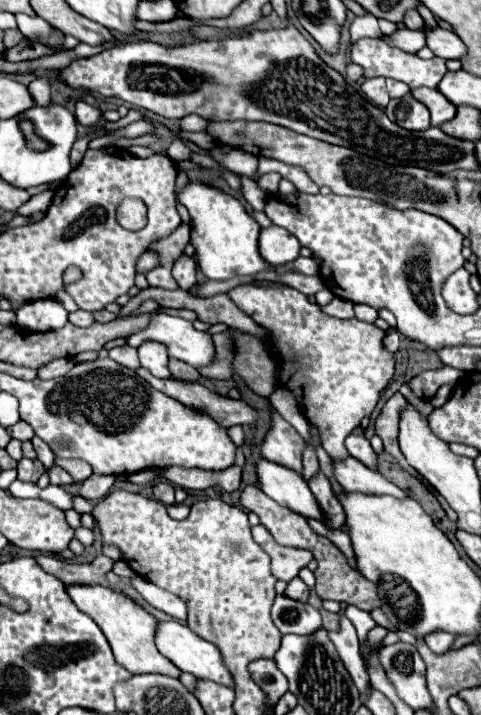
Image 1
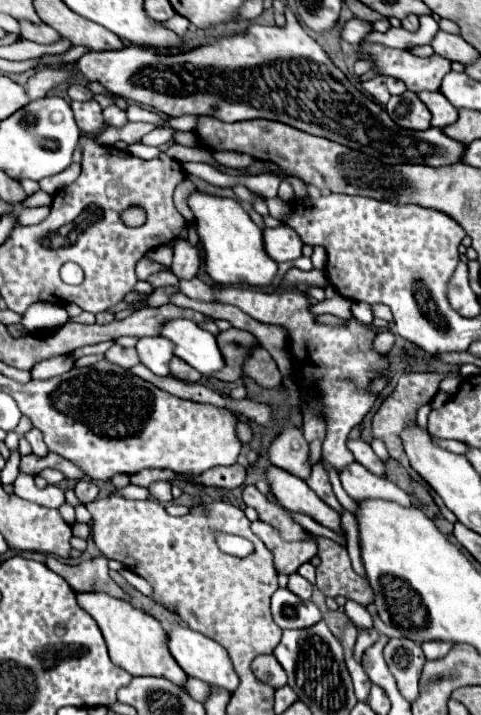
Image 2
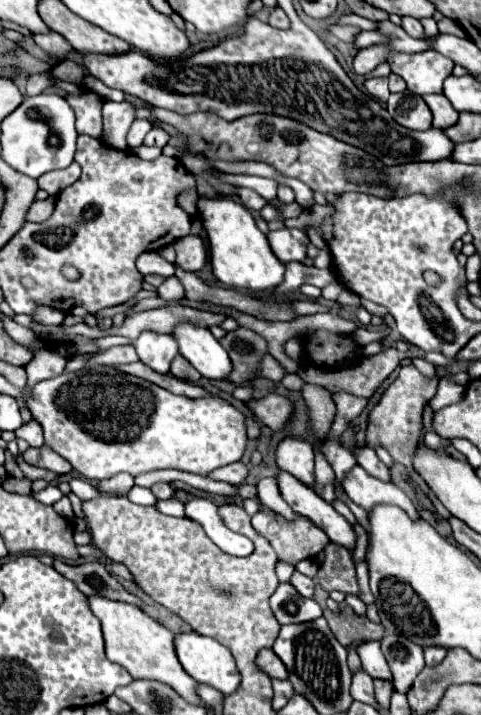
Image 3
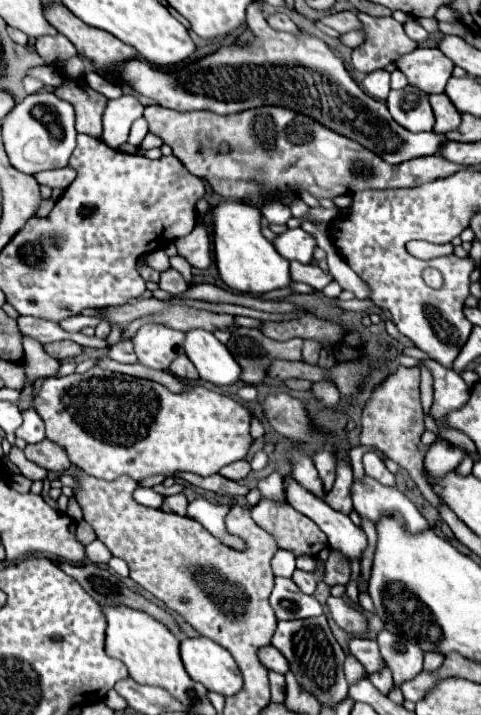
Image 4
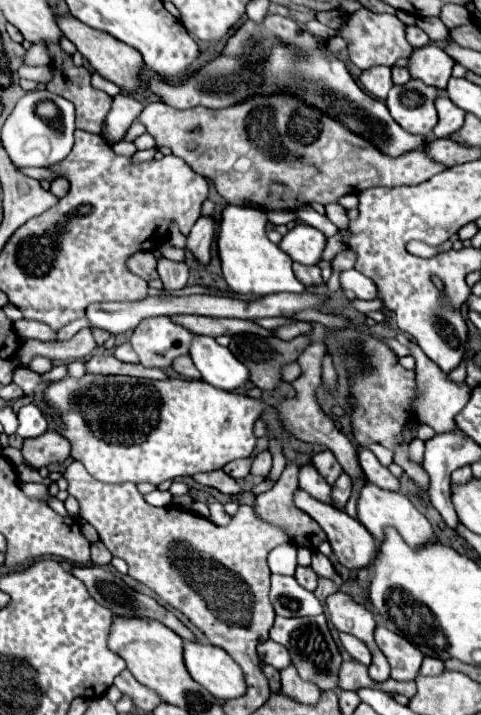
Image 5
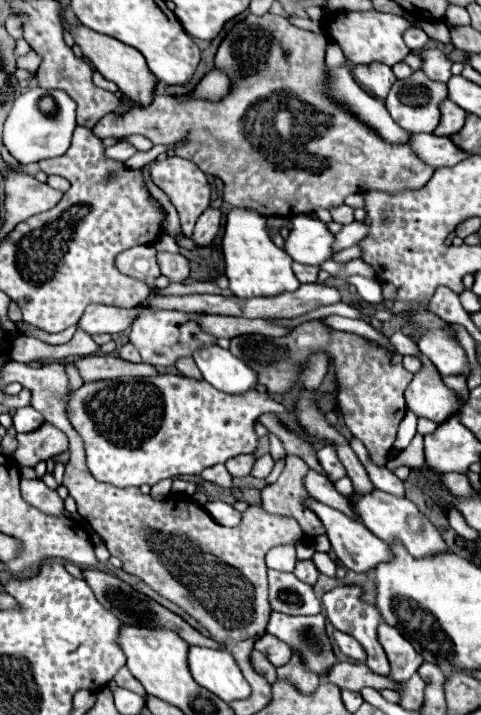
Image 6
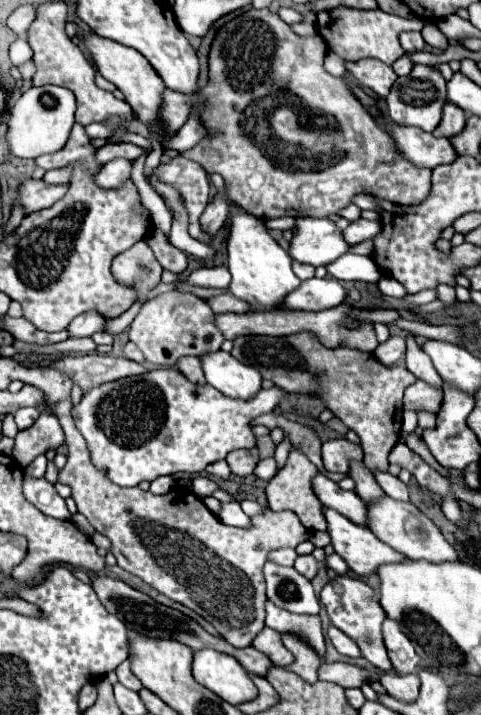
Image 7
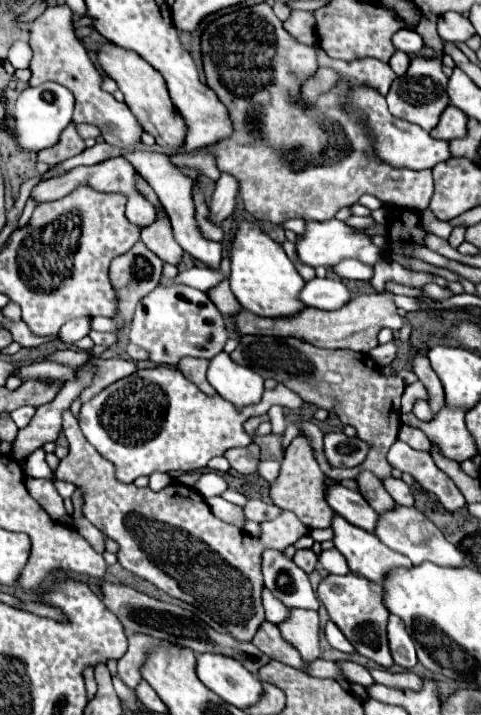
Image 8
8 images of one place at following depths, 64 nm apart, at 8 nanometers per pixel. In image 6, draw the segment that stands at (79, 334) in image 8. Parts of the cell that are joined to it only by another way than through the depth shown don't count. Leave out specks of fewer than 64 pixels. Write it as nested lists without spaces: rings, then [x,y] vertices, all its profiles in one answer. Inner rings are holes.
[[[92,304],[86,308],[84,316],[80,318],[78,328],[86,330],[88,334],[100,334],[100,332],[122,334],[132,326],[136,316],[140,316],[140,312],[136,308],[120,310],[120,308],[112,308],[112,306]]]

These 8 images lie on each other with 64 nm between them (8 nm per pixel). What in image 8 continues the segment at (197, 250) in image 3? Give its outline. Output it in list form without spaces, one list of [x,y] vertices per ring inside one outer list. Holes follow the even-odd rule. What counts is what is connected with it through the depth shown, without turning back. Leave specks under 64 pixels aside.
[[[222,174],[220,180],[216,182],[216,190],[214,196],[208,204],[208,216],[214,224],[222,224],[234,210],[234,200],[238,196],[238,184],[232,176]]]

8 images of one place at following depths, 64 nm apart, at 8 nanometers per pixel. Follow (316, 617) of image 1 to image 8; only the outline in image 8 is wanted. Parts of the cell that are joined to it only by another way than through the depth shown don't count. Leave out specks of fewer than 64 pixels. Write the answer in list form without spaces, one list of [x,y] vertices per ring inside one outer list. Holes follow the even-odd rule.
[[[266,550],[262,556],[264,586],[286,606],[318,610],[320,602],[308,582],[308,574],[300,570],[294,560],[288,560],[278,550]]]

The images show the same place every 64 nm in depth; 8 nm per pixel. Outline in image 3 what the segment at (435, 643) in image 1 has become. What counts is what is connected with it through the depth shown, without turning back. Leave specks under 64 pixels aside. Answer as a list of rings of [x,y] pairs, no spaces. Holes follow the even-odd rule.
[[[424,648],[424,656],[426,656],[426,666],[436,666],[444,660],[446,656],[446,648]]]

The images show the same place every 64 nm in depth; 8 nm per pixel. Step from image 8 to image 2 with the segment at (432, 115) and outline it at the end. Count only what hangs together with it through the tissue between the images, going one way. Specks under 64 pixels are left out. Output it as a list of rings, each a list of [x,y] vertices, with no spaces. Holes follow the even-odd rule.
[[[404,92],[400,96],[392,96],[390,102],[386,104],[386,112],[402,128],[408,128],[408,130],[430,128],[430,112],[418,100],[418,96],[414,92]]]

